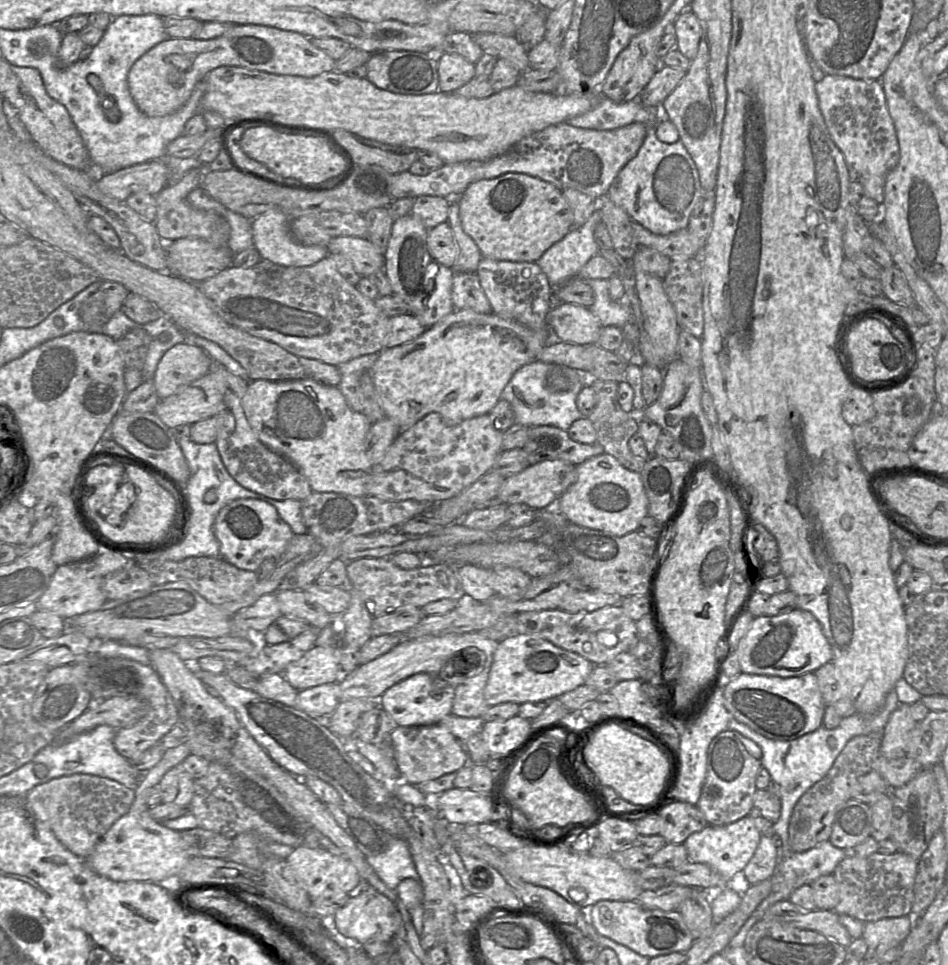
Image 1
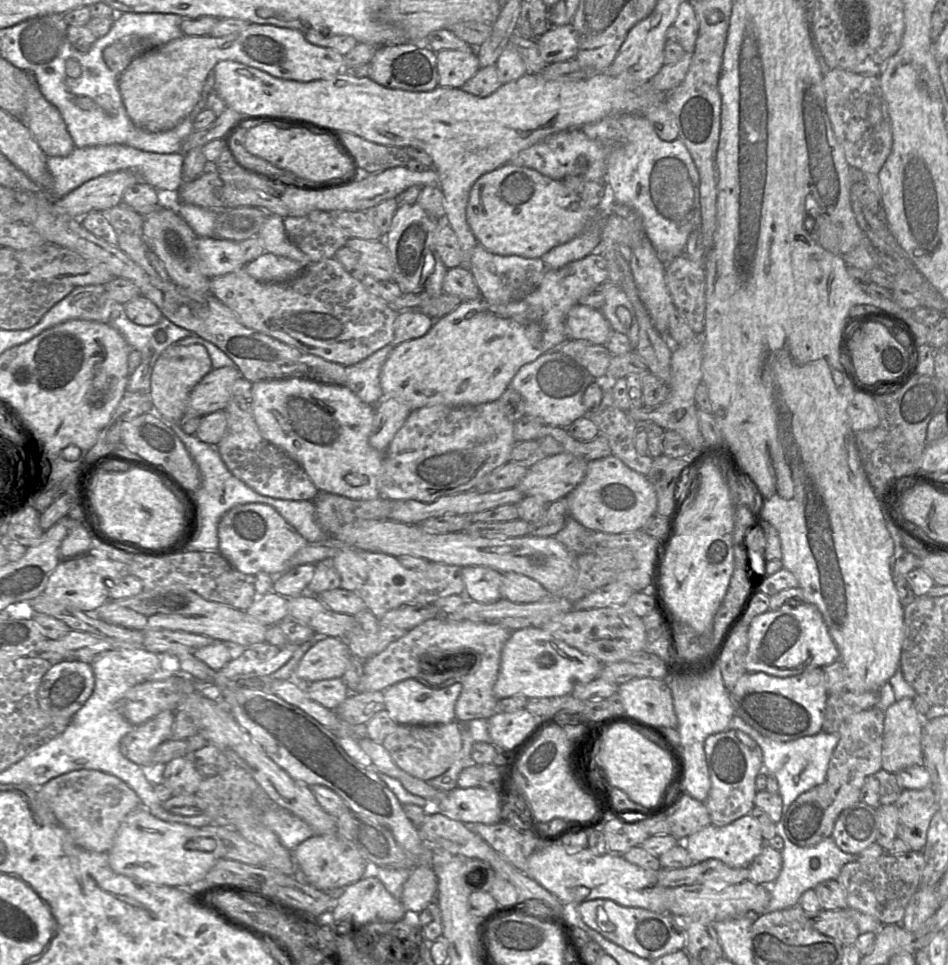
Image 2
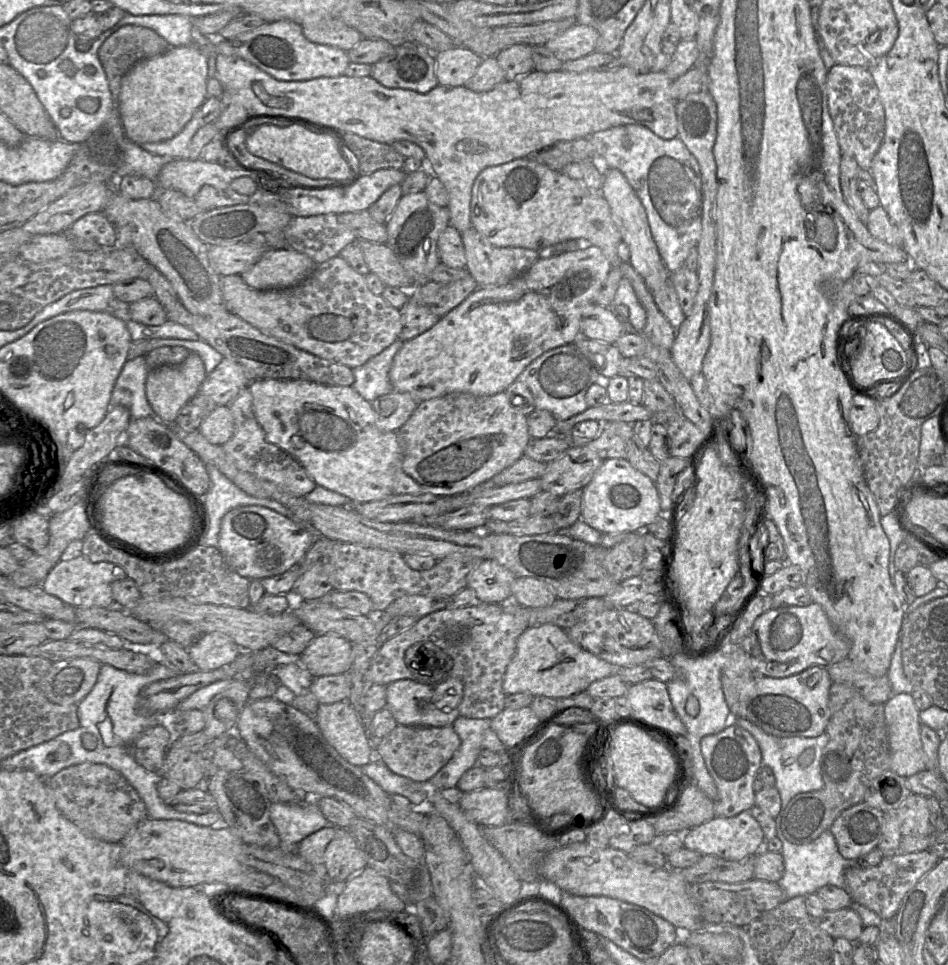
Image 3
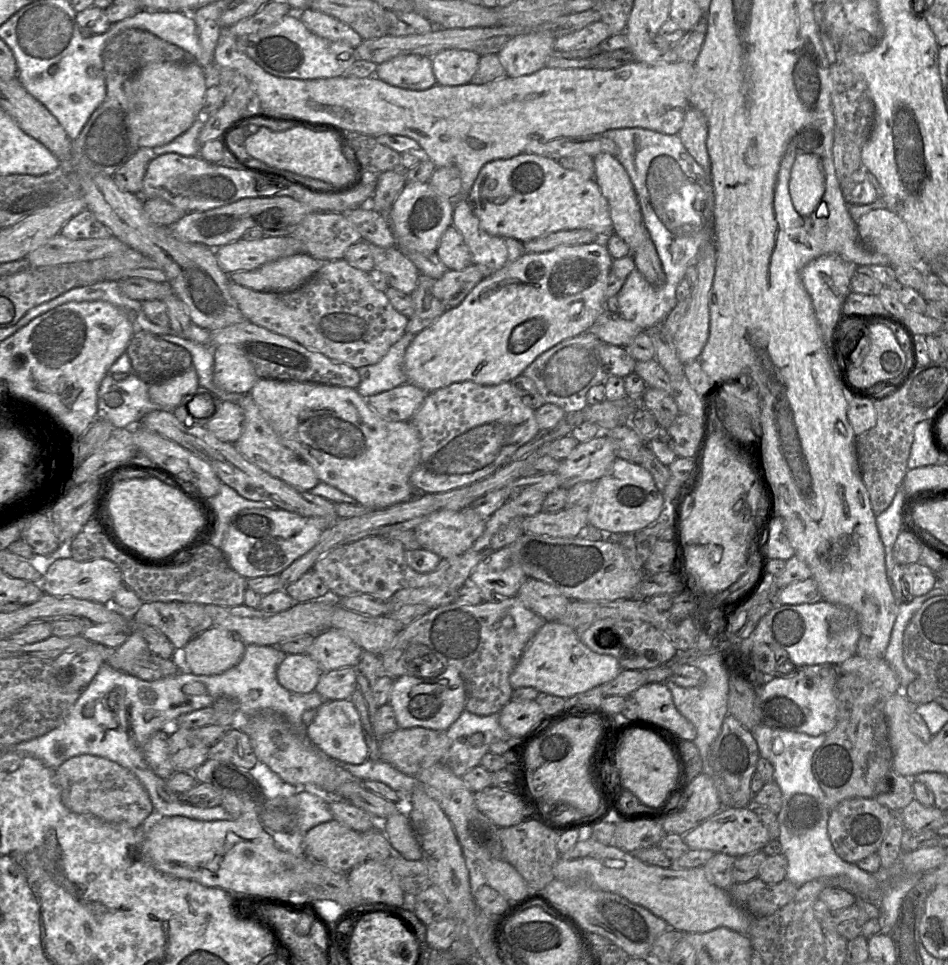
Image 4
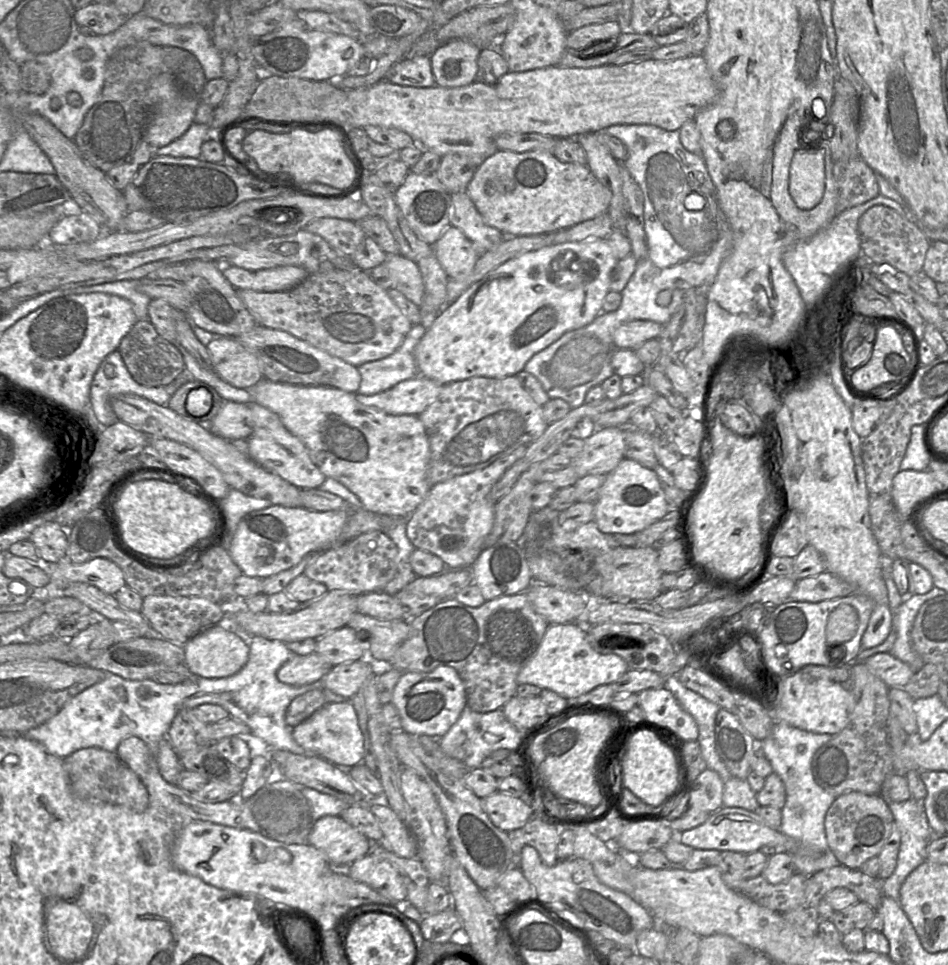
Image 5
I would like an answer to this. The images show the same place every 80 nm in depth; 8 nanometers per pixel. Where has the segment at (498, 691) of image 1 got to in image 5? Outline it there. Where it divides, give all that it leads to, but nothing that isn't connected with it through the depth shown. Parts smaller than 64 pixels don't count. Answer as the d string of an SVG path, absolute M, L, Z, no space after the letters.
M579 622L549 624L537 649L520 669L517 684L532 684L574 699L600 685L617 681L628 670L620 656L597 652L588 640L587 628Z

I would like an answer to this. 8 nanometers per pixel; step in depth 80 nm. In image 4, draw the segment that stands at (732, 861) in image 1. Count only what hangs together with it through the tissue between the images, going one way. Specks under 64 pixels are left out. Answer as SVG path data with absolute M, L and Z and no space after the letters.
M752 802L746 807L723 807L682 837L689 849L710 850L733 857L741 857L763 850L771 840L767 828L754 812Z

